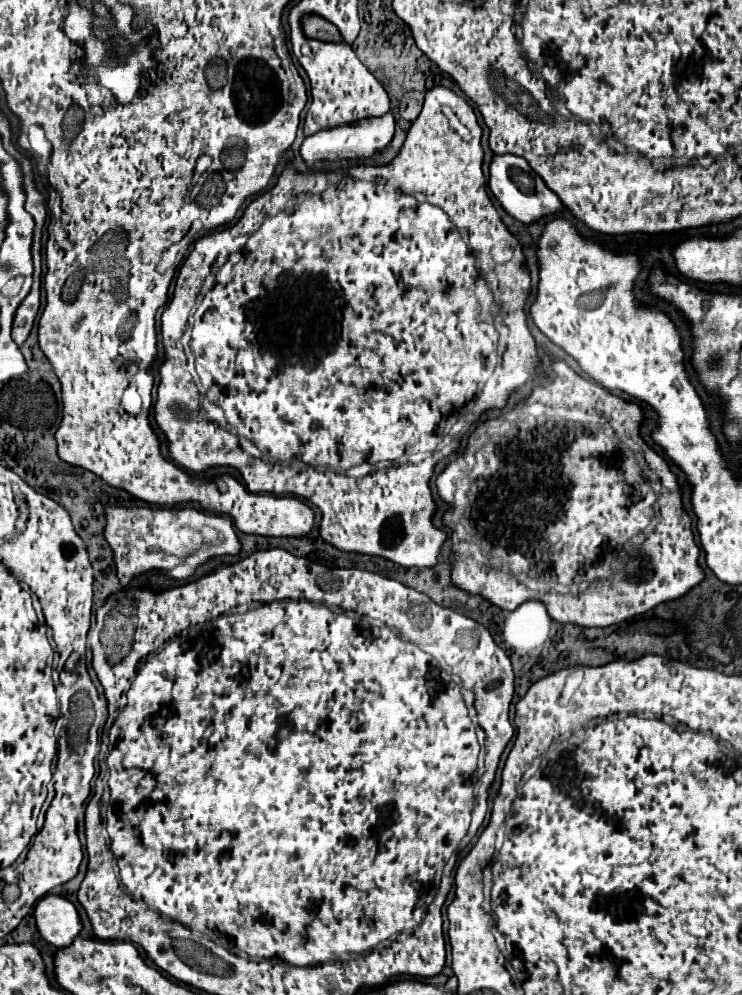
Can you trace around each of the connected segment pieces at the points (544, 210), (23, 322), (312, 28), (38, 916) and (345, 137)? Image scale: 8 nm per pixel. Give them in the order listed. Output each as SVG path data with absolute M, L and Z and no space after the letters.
M495 154L491 164L489 164L489 184L491 192L495 194L495 198L501 202L501 206L513 216L519 218L525 224L531 224L537 218L549 216L557 210L563 208L561 200L557 198L555 192L551 192L545 182L541 180L539 174L533 172L533 168L529 166L529 162L525 162L523 158L517 158L515 154Z
M33 236L33 248L31 248L31 254L33 254L33 266L35 266L35 272L33 272L33 288L29 292L29 296L19 304L17 312L15 312L15 320L13 320L13 340L21 346L31 328L33 328L33 322L35 322L35 316L37 316L37 310L39 310L39 284L41 284L41 240L37 240L37 236Z
M305 16L305 20L303 20L303 32L305 32L305 36L309 36L313 40L343 42L341 34L337 32L337 28L331 22L327 22L327 20L319 18L319 16Z
M45 896L35 906L35 924L49 944L63 948L73 942L81 932L81 920L77 908L63 896Z
M385 114L381 118L369 118L361 120L359 124L349 124L341 128L329 128L323 132L317 132L309 136L301 146L301 156L307 162L309 168L313 168L317 162L337 162L337 160L363 160L377 156L383 148L389 146L395 134L395 118L393 114Z

